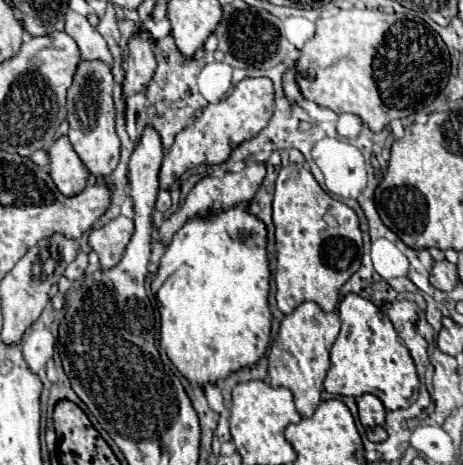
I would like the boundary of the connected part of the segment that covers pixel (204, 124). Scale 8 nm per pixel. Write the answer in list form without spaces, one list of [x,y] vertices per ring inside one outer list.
[[[269,78],[241,80],[227,98],[223,98],[217,104],[209,104],[199,118],[195,118],[175,136],[175,142],[167,150],[159,172],[161,188],[167,190],[179,176],[183,176],[193,166],[213,166],[227,162],[231,150],[235,150],[235,146],[243,144],[245,140],[255,138],[255,134],[259,134],[259,130],[267,126],[271,114],[273,114],[273,82]]]

